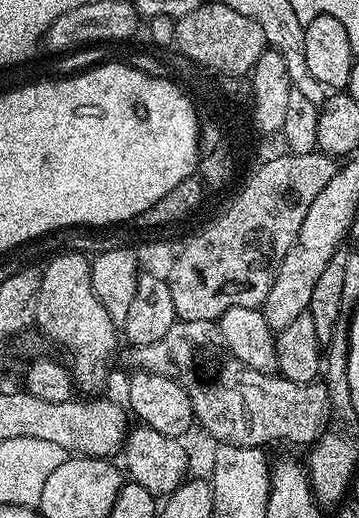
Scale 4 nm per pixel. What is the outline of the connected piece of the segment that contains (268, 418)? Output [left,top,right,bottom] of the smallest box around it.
[133,319,334,447]

